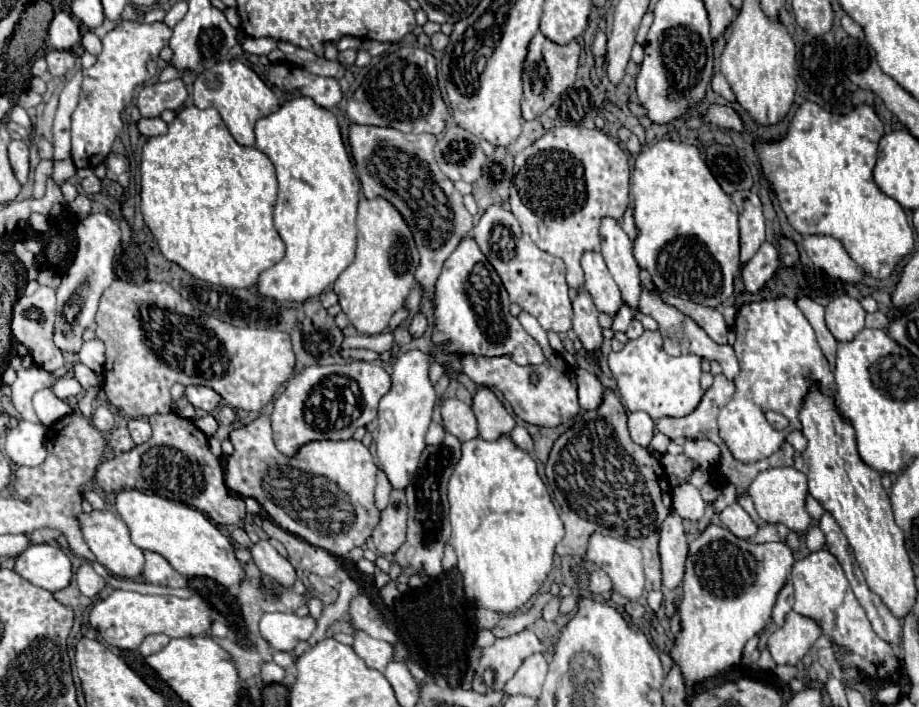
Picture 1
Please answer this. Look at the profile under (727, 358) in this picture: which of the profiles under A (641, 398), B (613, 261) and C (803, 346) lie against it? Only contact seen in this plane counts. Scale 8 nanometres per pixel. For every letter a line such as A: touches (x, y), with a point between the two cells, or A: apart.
A: touches (672, 355)
B: touches (639, 299)
C: touches (737, 361)

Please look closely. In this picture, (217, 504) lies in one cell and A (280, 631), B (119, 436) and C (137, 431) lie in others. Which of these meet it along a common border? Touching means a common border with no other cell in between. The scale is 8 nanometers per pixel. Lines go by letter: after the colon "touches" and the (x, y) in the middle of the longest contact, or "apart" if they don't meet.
A: apart
B: touches (125, 451)
C: touches (151, 434)

